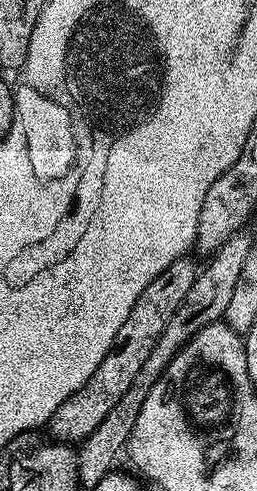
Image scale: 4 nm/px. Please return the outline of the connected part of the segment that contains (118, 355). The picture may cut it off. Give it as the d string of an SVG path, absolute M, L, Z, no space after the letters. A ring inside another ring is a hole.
M186 255L175 259L175 263L171 263L167 271L155 275L155 279L151 279L146 290L139 295L116 335L116 342L96 368L95 374L87 383L83 383L83 387L79 387L79 391L75 391L75 395L71 395L71 399L67 399L63 407L59 407L59 411L55 411L55 415L50 419L47 429L56 440L66 443L80 443L87 440L95 428L103 423L104 416L123 399L124 392L131 387L151 351L155 349L155 344L165 330L170 316L175 313L187 295L188 288L195 283L199 265L196 265L191 258L192 256Z

